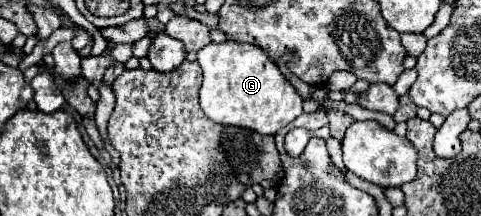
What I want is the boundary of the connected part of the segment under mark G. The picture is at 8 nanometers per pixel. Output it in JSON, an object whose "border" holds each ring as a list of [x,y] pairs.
{"border":[[[210,43],[198,51],[204,69],[200,105],[206,117],[220,125],[244,127],[262,135],[276,135],[302,113],[302,97],[284,79],[280,69],[262,49],[250,43]]]}

